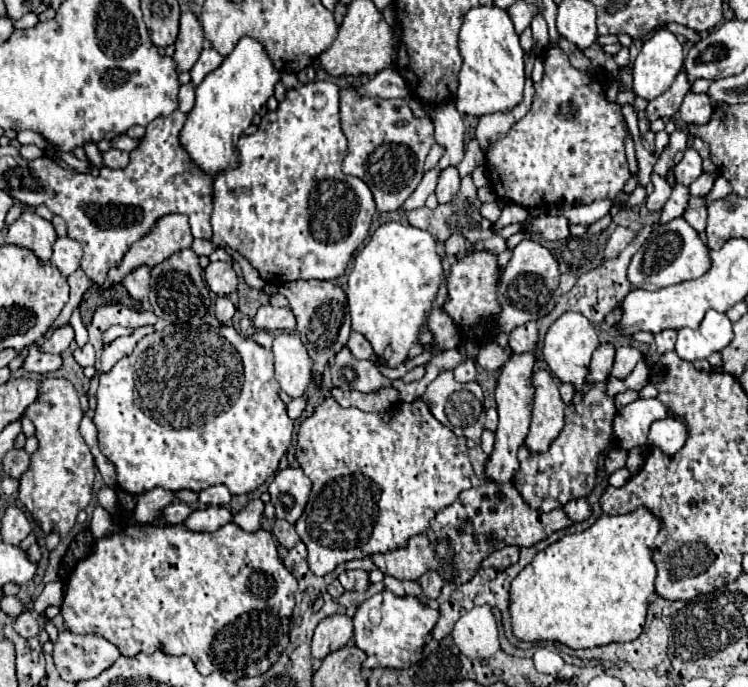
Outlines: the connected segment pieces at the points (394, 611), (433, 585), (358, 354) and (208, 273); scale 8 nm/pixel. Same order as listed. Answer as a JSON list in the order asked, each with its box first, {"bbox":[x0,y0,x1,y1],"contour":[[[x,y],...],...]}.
[{"bbox":[352,591,438,669],"contour":[[[382,591],[366,599],[354,613],[352,621],[354,643],[366,653],[364,669],[406,669],[420,661],[424,639],[438,621],[438,609],[422,605],[416,597],[396,597],[390,591]]]},{"bbox":[418,571,444,599],"contour":[[[426,571],[426,573],[418,579],[418,583],[420,583],[420,587],[422,587],[422,593],[424,593],[428,599],[436,599],[436,597],[440,595],[440,591],[442,591],[442,585],[444,585],[444,581],[440,579],[440,575],[434,573],[434,571]]]},{"bbox":[346,331,374,359],"contour":[[[356,331],[350,333],[350,341],[346,343],[346,347],[350,349],[352,357],[356,357],[356,359],[372,359],[372,355],[374,355],[374,351],[372,351],[370,343],[366,341],[366,337],[362,337]]]},{"bbox":[204,261,238,295],"contour":[[[224,261],[210,263],[204,271],[204,279],[210,291],[214,291],[216,295],[228,295],[236,291],[236,285],[238,285],[238,277],[236,277],[236,271],[232,269],[232,263],[224,263]]]}]

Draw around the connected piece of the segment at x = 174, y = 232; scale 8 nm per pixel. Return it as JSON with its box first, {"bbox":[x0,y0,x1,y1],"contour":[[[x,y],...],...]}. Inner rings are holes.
{"bbox":[106,213,192,285],"contour":[[[180,213],[166,215],[156,223],[156,227],[146,237],[136,241],[126,251],[126,255],[114,269],[110,269],[110,277],[106,279],[106,283],[118,285],[124,281],[124,277],[130,271],[142,265],[148,265],[148,267],[160,265],[166,257],[190,245],[192,245],[192,233],[188,225],[188,217],[182,217]]]}

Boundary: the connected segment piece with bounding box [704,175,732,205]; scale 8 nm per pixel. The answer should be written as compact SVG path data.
M720 175L720 177L716 179L716 183L712 185L712 189L704 195L704 201L706 201L706 205L710 205L710 201L714 201L714 199L722 199L722 197L726 197L726 195L730 195L730 193L732 193L730 183Z

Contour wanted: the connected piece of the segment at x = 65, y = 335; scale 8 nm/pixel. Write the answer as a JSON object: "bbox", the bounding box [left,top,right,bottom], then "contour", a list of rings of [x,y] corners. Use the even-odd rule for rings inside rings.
{"bbox":[40,325,74,353],"contour":[[[64,325],[56,331],[52,331],[52,335],[48,339],[44,339],[44,345],[40,345],[40,349],[44,353],[62,353],[64,349],[68,349],[68,345],[74,339],[74,331],[70,325]]]}

